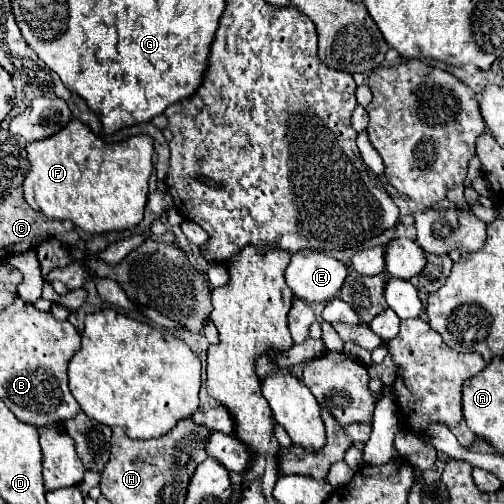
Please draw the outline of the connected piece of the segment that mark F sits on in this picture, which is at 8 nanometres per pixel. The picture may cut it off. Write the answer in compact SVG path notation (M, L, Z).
M74 119L68 123L60 133L28 143L26 147L28 161L30 161L30 171L22 183L24 187L24 199L28 205L50 217L50 219L68 219L76 227L80 227L86 233L110 233L110 231L124 231L132 229L142 221L144 215L144 205L148 197L148 179L152 175L152 137L148 135L136 135L120 143L104 143L98 135L90 131L88 125L82 121Z

